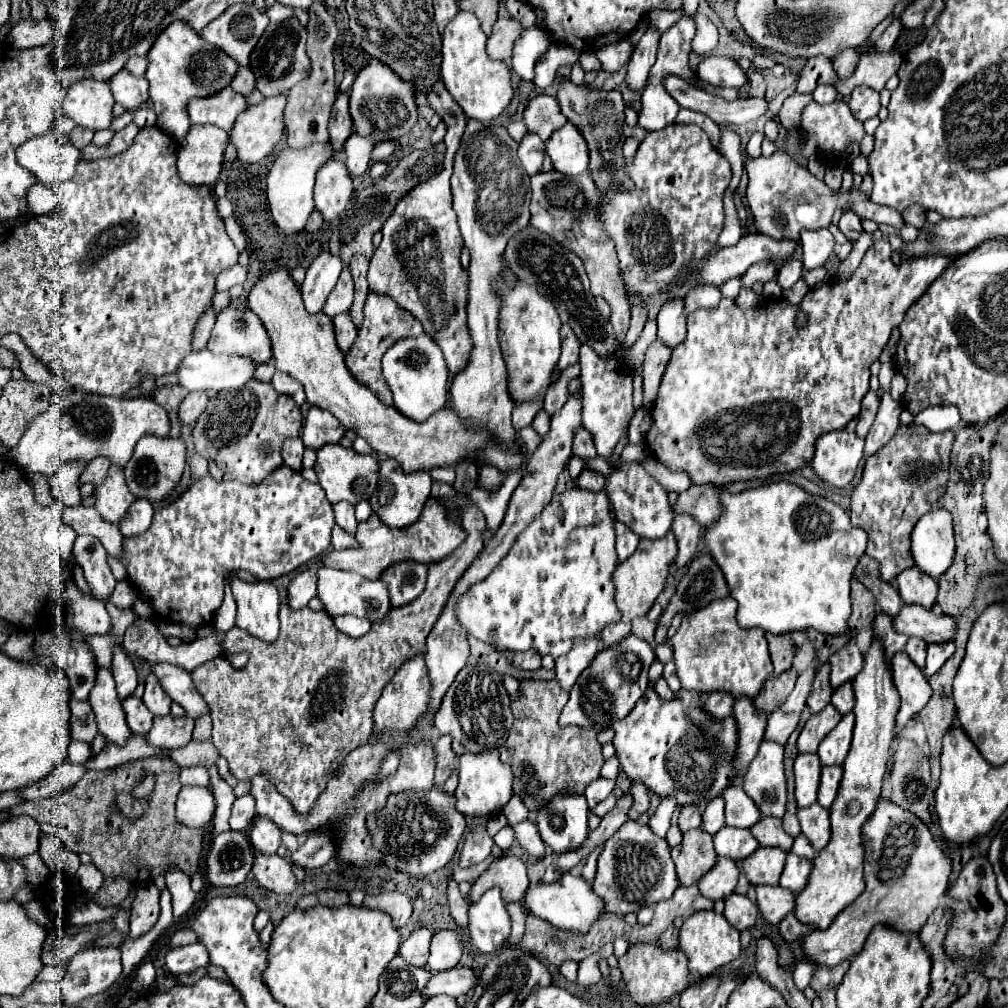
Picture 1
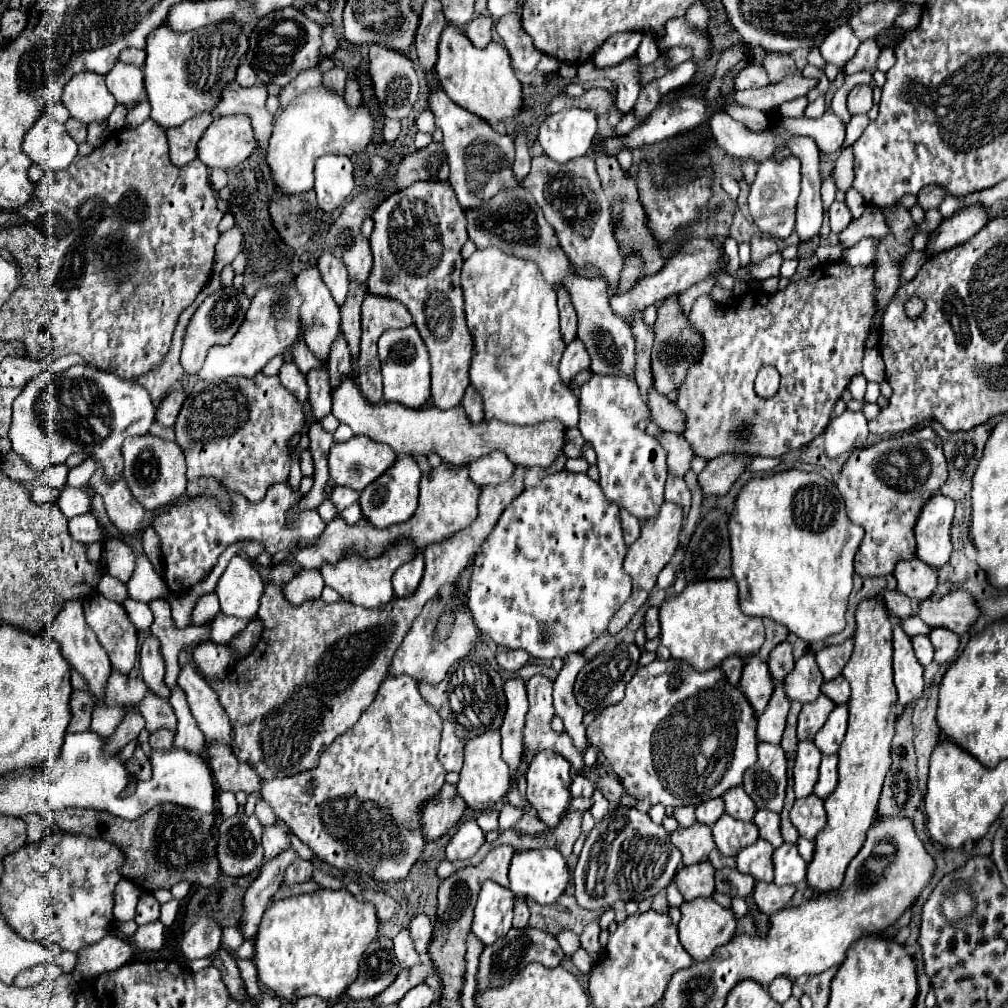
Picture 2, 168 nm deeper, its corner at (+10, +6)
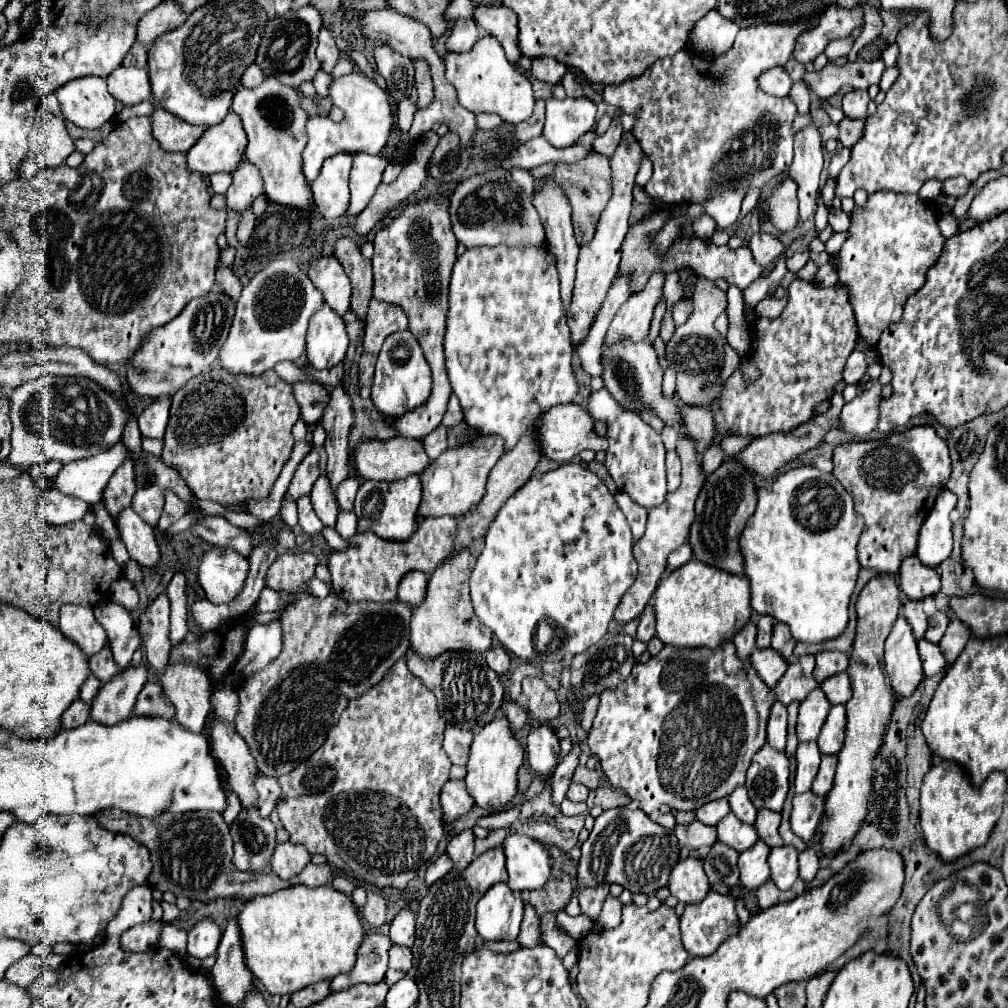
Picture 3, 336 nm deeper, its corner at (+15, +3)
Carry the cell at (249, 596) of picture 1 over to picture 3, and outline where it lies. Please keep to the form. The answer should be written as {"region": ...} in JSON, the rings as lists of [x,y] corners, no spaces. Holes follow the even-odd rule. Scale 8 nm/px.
{"region":[[[213,548],[199,566],[199,584],[213,604],[229,604],[235,600],[247,580],[249,562],[235,550]]]}

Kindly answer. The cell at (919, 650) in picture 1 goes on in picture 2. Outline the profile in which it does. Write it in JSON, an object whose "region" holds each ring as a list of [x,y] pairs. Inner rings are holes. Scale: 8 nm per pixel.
{"region":[[[916,635],[916,637],[912,637],[912,643],[914,643],[914,651],[916,651],[918,661],[920,661],[924,667],[930,665],[932,659],[934,659],[934,647],[932,647],[930,639],[924,637],[924,635]]]}

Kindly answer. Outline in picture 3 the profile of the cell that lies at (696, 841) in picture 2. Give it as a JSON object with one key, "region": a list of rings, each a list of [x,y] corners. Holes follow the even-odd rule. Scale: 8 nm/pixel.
{"region":[[[691,822],[687,826],[675,826],[675,836],[679,840],[679,848],[699,850],[703,846],[713,846],[717,840],[717,832],[713,826],[705,826],[701,822]]]}

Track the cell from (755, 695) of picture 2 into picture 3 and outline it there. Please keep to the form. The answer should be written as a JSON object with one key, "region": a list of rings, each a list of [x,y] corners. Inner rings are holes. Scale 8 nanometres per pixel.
{"region":[[[771,648],[765,650],[755,650],[751,656],[751,666],[753,670],[759,674],[759,678],[773,690],[777,686],[777,682],[781,680],[781,676],[787,670],[787,662]]]}

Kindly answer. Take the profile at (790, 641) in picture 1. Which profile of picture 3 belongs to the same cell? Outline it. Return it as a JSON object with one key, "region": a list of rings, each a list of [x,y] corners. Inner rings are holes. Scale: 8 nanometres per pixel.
{"region":[[[761,616],[757,620],[757,648],[769,648],[775,620],[769,616]]]}

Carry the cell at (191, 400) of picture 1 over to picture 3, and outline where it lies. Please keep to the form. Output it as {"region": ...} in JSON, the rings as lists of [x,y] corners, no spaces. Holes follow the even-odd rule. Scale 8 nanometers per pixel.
{"region":[[[161,396],[137,418],[141,436],[161,438],[161,434],[165,434],[167,418],[169,418],[169,396]]]}

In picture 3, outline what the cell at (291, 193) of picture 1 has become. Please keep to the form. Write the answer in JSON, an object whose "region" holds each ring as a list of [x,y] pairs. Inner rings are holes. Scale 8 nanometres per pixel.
{"region":[[[359,72],[341,76],[341,78],[333,78],[329,84],[329,98],[331,98],[333,106],[343,110],[345,118],[343,118],[343,122],[333,122],[331,118],[319,118],[319,116],[313,116],[307,120],[305,128],[307,128],[309,140],[307,140],[305,150],[301,154],[301,158],[303,158],[301,170],[303,170],[303,176],[309,184],[317,178],[321,164],[329,156],[335,156],[339,152],[345,152],[345,154],[359,154],[359,152],[379,154],[387,142],[389,130],[393,124],[389,96],[371,78],[367,78]]]}

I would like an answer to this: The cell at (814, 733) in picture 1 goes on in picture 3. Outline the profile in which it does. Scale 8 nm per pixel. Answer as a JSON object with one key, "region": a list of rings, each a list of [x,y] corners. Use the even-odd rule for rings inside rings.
{"region":[[[821,688],[813,690],[805,702],[799,706],[799,718],[797,718],[797,738],[799,742],[813,742],[819,736],[819,730],[829,714],[829,700],[821,692]]]}

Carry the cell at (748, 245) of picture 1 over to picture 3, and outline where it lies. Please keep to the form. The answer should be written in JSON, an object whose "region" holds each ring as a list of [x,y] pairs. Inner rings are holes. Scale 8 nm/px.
{"region":[[[657,270],[651,274],[645,288],[637,294],[633,294],[615,314],[609,332],[605,336],[605,342],[617,342],[621,338],[631,338],[633,342],[645,340],[651,328],[653,310],[663,296],[663,284],[665,284],[665,272]]]}

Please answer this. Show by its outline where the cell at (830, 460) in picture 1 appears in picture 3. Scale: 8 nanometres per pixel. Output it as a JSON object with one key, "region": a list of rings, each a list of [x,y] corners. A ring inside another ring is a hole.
{"region":[[[881,386],[865,388],[853,402],[845,404],[839,416],[839,430],[863,440],[877,426],[877,402],[881,400]]]}

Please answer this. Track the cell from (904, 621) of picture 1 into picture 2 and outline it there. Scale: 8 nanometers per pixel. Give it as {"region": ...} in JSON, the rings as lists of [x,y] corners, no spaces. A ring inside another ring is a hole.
{"region":[[[952,591],[940,599],[926,599],[918,613],[932,629],[946,627],[958,635],[964,635],[982,615],[976,599],[966,591]]]}

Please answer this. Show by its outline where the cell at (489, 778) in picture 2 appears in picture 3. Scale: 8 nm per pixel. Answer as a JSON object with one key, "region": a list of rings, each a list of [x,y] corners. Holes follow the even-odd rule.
{"region":[[[497,718],[489,722],[471,744],[469,760],[467,760],[467,792],[473,798],[475,806],[489,808],[489,806],[503,806],[511,802],[517,794],[517,770],[523,764],[523,746],[515,740],[515,736],[509,730],[509,724],[505,718]]]}

